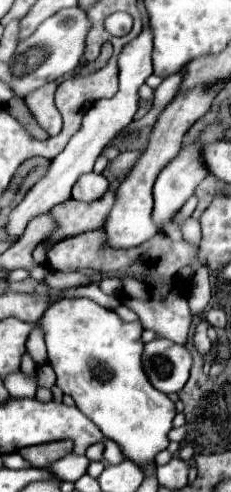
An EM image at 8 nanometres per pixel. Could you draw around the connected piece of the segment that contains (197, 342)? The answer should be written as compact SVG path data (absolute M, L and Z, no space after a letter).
M202 320L198 326L196 326L196 332L194 332L194 346L196 346L196 350L204 356L204 354L208 354L208 350L212 348L212 342L208 340L207 330L209 328L208 322L206 320Z

